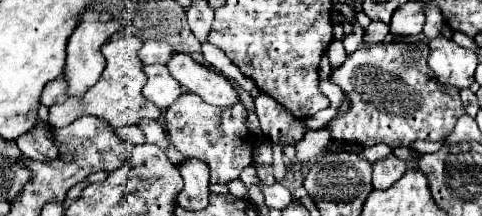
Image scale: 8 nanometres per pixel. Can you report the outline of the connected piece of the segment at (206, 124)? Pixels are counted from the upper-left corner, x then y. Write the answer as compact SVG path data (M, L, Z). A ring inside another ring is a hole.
M183 94L169 110L165 110L161 120L169 130L171 144L185 158L197 158L209 166L213 184L229 184L239 178L243 168L253 164L253 142L245 126L247 110L243 104L217 108L201 102L197 94Z

